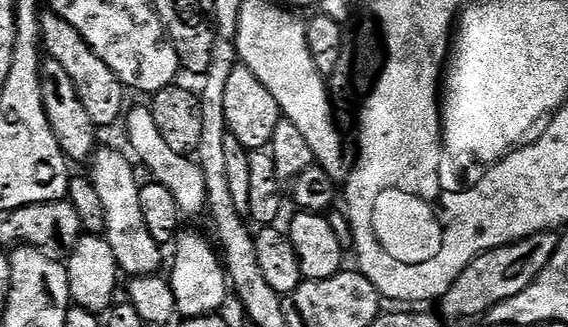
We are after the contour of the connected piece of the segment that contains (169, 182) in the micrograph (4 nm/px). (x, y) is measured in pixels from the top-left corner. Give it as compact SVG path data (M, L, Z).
M145 104L132 109L125 114L124 125L126 121L126 133L130 136L131 147L134 148L133 156L135 158L138 156L146 164L147 171L154 176L151 178L157 184L168 187L168 191L172 191L172 199L176 199L183 214L198 213L201 209L203 212L208 205L206 180L204 171L199 167L197 160L191 159L187 154L172 151L172 147L168 147L168 143L164 143L159 129L156 128L156 119L152 119L150 110Z

